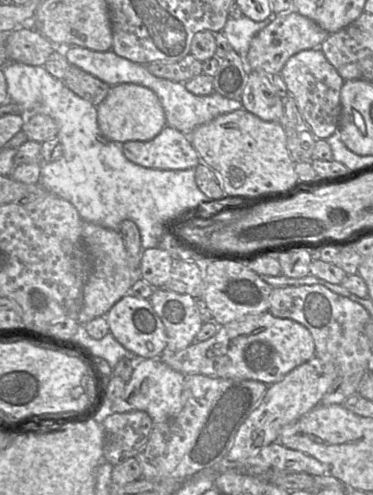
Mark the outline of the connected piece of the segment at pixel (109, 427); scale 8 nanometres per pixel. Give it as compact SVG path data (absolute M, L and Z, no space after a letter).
M143 411L114 413L106 417L101 423L104 431L102 461L107 461L112 467L126 459L136 457L147 444L154 422Z

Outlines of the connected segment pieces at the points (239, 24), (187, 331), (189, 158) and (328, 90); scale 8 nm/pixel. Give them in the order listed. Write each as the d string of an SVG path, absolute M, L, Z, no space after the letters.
M245 16L239 19L229 17L227 20L221 33L232 49L241 56L245 67L248 67L247 53L252 38L271 21L272 16L261 22L255 22Z
M155 288L148 300L166 329L168 351L180 351L195 342L195 337L204 324L197 299Z
M169 126L152 140L125 142L121 148L129 161L145 168L188 170L201 163L187 135Z
M321 49L303 50L290 57L278 78L317 139L327 139L338 130L342 113L340 93L345 80L328 62Z

